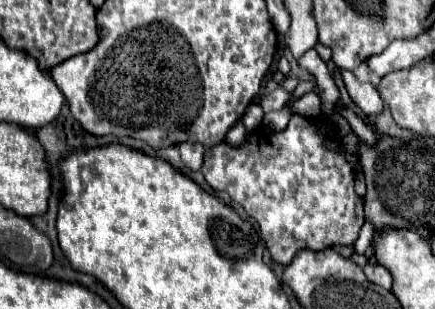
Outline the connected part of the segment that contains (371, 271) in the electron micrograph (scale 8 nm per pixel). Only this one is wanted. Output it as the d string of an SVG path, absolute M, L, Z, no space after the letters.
M369 263L369 265L365 265L363 269L365 269L365 275L369 277L369 281L381 285L383 289L391 289L391 281L393 281L393 277L391 277L391 273L389 273L383 265L379 265L379 263L371 265L371 263Z

